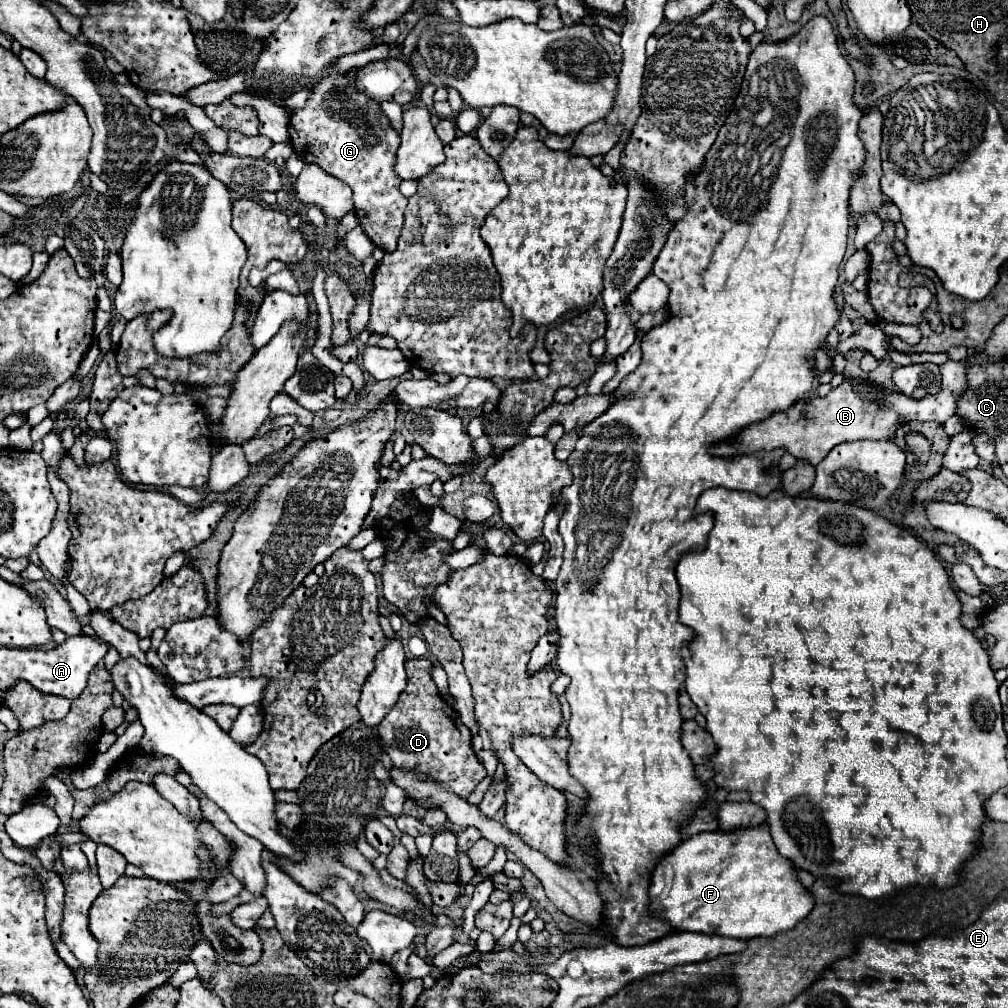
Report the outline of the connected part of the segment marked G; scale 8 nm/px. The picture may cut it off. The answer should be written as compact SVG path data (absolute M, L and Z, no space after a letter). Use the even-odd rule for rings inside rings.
M353 71L345 75L331 73L323 81L309 83L313 91L307 105L291 113L291 143L303 161L321 165L327 173L353 189L361 229L383 253L393 253L407 207L407 197L399 191L403 179L395 173L399 135L381 113L379 103L365 97L365 93L357 93L357 89L349 89L349 81L353 81Z

